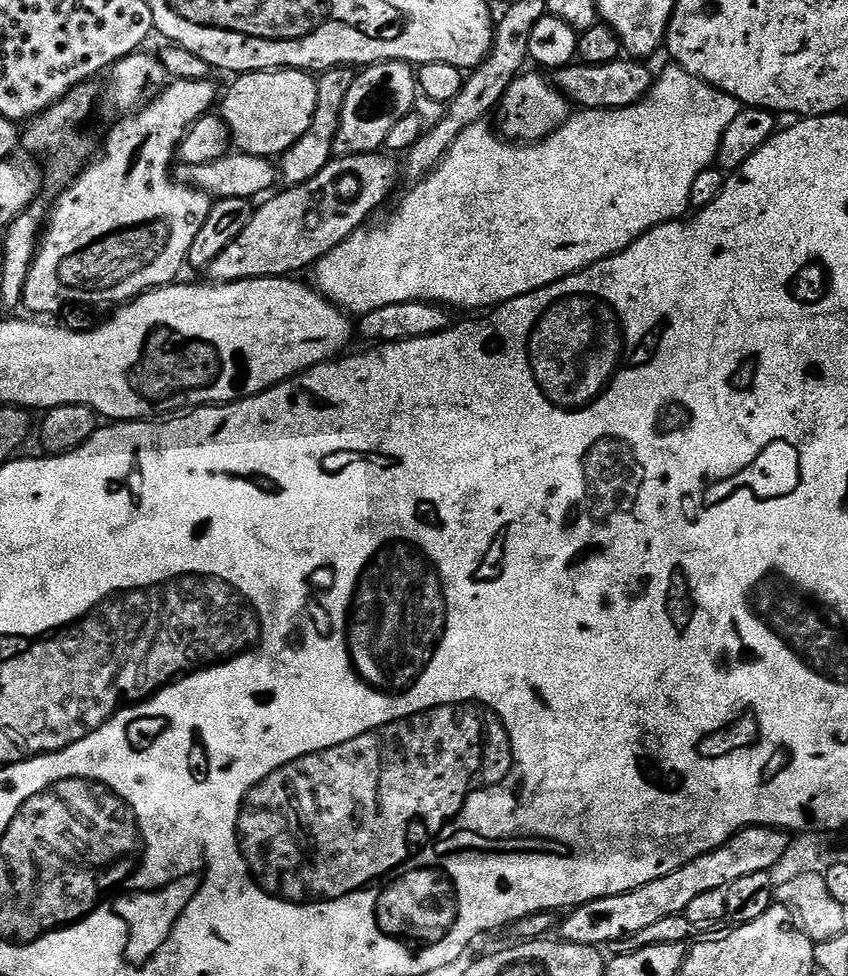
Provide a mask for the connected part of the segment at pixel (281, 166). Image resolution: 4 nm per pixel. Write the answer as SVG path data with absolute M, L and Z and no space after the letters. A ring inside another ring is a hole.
M351 67L331 68L319 73L316 82L318 102L314 106L314 118L310 118L306 134L302 134L302 138L298 138L298 142L294 142L294 146L286 150L278 160L278 176L285 185L310 182L314 174L319 174L334 159L334 142L340 129L342 106L346 106L346 94L350 94L350 86L354 86L356 78L357 73Z

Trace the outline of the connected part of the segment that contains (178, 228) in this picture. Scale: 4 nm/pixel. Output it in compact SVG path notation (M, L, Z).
M173 79L165 84L143 107L120 118L120 121L113 126L112 133L108 136L108 141L104 144L104 157L101 160L99 158L93 159L85 167L84 171L61 191L64 193L57 198L56 205L53 208L51 205L50 215L47 217L46 227L42 232L40 246L36 249L36 257L30 266L30 274L26 278L23 307L32 311L29 313L44 314L40 312L50 311L55 306L56 299L73 300L76 304L112 304L111 306L119 306L129 300L135 300L137 296L142 295L143 292L148 292L152 288L163 288L165 284L173 283L179 277L176 275L182 270L185 271L188 255L190 254L190 246L194 246L194 238L198 234L198 230L202 230L202 222L206 222L214 200L213 197L207 196L205 192L200 192L198 189L182 184L175 179L172 159L174 161L177 159L180 144L183 142L185 134L188 133L189 126L198 118L207 116L213 111L214 105L218 100L218 92L216 96L216 88L212 83L211 79Z

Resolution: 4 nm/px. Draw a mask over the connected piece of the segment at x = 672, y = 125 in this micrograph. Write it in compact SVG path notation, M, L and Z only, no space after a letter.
M671 67L658 72L652 81L652 88L637 104L631 104L625 108L590 108L577 111L569 115L565 124L551 132L545 140L528 142L521 146L519 143L501 138L497 129L493 125L492 129L488 122L481 122L462 130L462 134L458 134L454 146L450 146L450 150L444 155L440 165L425 180L411 185L412 189L405 194L400 208L393 210L392 217L381 228L371 228L371 226L359 228L354 234L350 234L350 238L334 246L334 250L330 250L316 261L314 284L320 295L348 314L353 314L352 312L363 314L378 310L382 306L394 306L394 302L418 302L419 300L424 300L427 304L442 304L452 310L457 310L456 308L492 310L508 300L550 286L606 258L617 256L619 252L629 248L639 236L646 234L650 229L657 228L660 224L668 224L672 220L681 219L687 213L684 211L689 211L690 208L688 199L694 178L698 178L702 170L713 167L714 161L720 154L722 134L726 134L726 126L730 126L730 122L738 118L742 105L730 94L719 92L717 88L713 88L705 80L700 80L694 74L690 74L685 68Z

